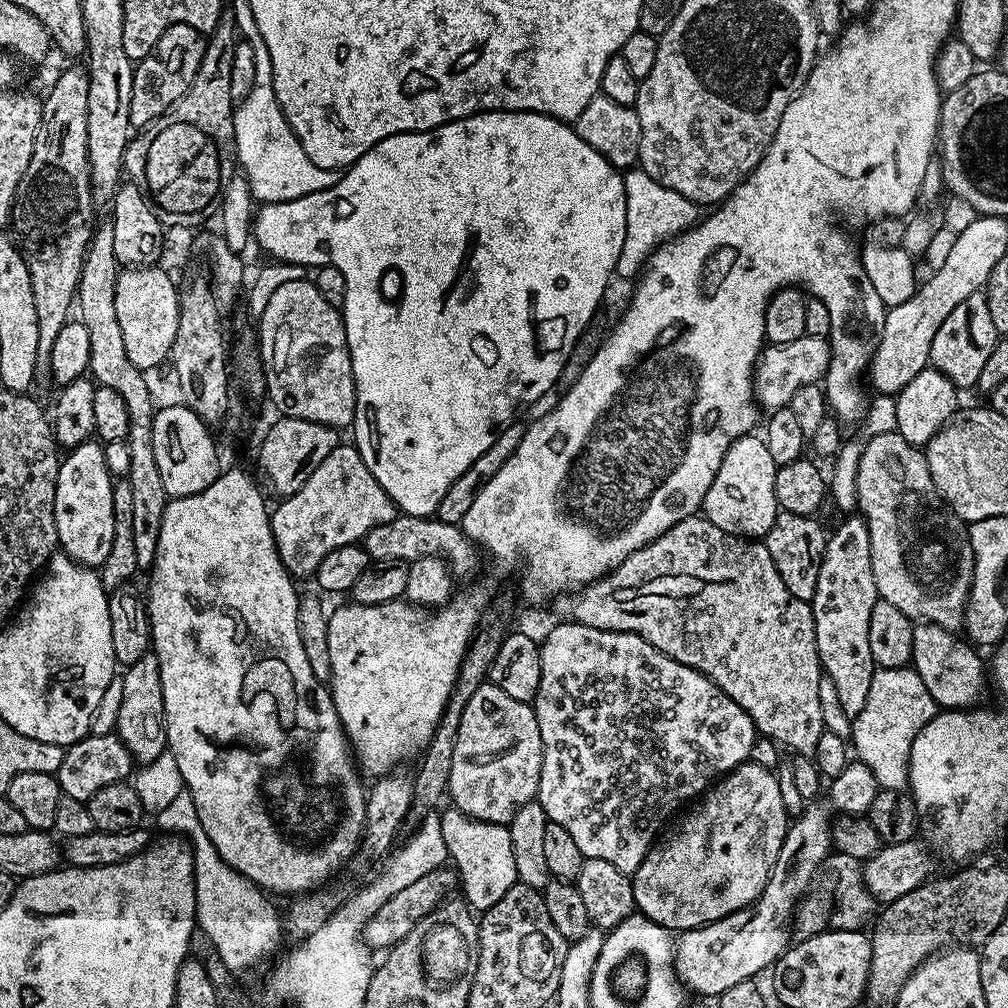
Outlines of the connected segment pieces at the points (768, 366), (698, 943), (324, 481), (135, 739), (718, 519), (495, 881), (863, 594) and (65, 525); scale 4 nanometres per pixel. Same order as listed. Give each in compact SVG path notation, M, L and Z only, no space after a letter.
M803 336L794 342L785 344L768 344L761 351L756 361L754 373L754 400L761 409L775 410L787 408L798 390L804 384L823 381L828 364L831 362L832 350L829 341L823 336Z
M816 806L805 807L803 813L789 823L776 865L755 902L713 924L679 933L674 944L674 967L676 979L689 993L719 998L722 990L734 986L734 982L759 977L763 968L771 969L789 947L790 925L796 906L808 895L825 858L833 851L833 821L828 820L826 809L812 807Z
M347 442L337 444L334 450L330 450L330 454L326 454L322 466L318 466L318 470L314 470L314 474L306 478L302 490L298 490L293 496L281 499L279 503L280 505L277 508L273 507L270 512L274 542L284 567L296 578L315 577L322 558L326 558L330 550L338 550L338 546L363 541L368 531L390 522L398 515L396 503L386 494L386 490L382 490L382 486L378 486L378 478L374 478L366 462L362 462L360 451Z
M149 651L138 662L123 669L124 681L120 684L120 705L116 708L115 735L130 750L133 761L143 766L154 762L167 749L168 735L164 729L164 699L158 658Z
M749 434L738 438L726 450L714 482L710 482L710 490L706 490L702 505L704 519L714 522L718 530L735 536L763 538L770 526L774 526L778 511L774 492L777 467L759 435Z
M455 806L449 807L449 812L441 811L439 818L442 822L442 836L446 838L448 855L458 873L458 882L462 887L462 892L464 888L463 899L469 909L482 914L487 908L494 906L494 902L498 902L502 898L502 894L506 894L506 890L510 890L512 884L517 883L514 870L514 846L510 842L507 827L502 824L472 820L466 814L459 812Z
M852 514L844 518L844 521L833 532L831 529L828 536L828 545L822 558L822 566L818 570L818 587L814 589L814 598L810 603L812 605L812 613L814 614L814 638L818 646L820 667L823 675L828 676L830 682L834 682L834 690L838 690L838 699L842 702L842 710L846 710L846 714L853 718L858 714L862 714L862 706L866 706L866 694L870 694L870 682L872 681L872 673L874 671L872 655L870 654L870 610L874 610L877 599L876 587L874 586L874 570L870 566L870 534L868 533L868 527L863 516Z
M95 439L71 449L61 459L54 490L56 538L63 552L85 568L99 569L114 543L113 483L114 477L106 466L104 444Z

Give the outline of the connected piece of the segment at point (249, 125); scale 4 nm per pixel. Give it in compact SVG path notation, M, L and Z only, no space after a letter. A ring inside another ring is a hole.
M249 23L247 27L248 33L245 36L243 33L242 40L254 50L254 86L250 94L246 94L246 98L235 105L234 138L238 168L248 181L253 197L261 205L277 204L334 186L340 180L341 173L334 168L314 166L314 162L306 158L306 150L302 150L274 94L270 50L266 50L266 42L262 42L258 26Z

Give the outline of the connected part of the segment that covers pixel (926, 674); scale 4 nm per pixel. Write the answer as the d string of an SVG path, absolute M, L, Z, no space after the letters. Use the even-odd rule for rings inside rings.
M917 623L914 627L914 646L912 647L911 667L916 669L918 678L926 685L926 690L930 690L930 698L944 710L967 710L981 703L980 695L984 692L984 676L986 680L986 664L980 661L980 656L967 639L959 635L946 631L937 624Z

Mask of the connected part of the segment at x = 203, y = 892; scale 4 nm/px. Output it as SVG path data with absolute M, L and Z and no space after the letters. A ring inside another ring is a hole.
M187 790L178 794L178 798L171 801L166 810L154 816L154 822L161 828L161 833L175 834L177 837L186 838L192 849L194 858L194 882L196 883L196 923L199 931L204 931L206 939L212 943L211 951L234 974L240 974L243 968L252 968L263 956L268 956L276 948L282 932L282 916L276 913L276 908L271 904L269 897L238 870L234 870L220 857L214 842L210 842L210 834L202 826L202 818L198 818L198 806L194 806L194 798Z

